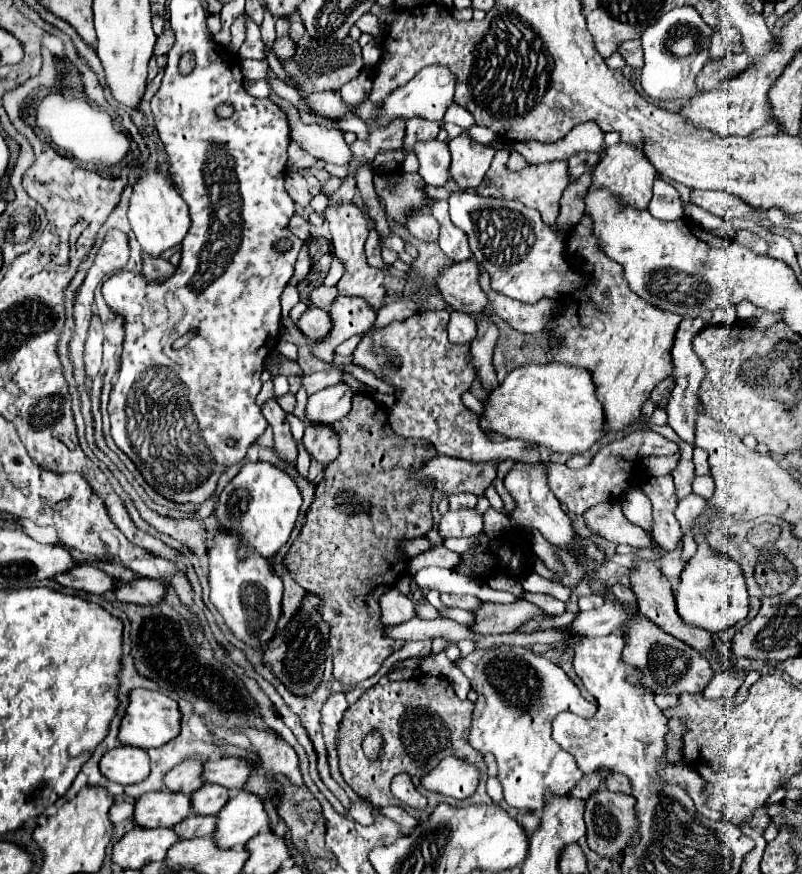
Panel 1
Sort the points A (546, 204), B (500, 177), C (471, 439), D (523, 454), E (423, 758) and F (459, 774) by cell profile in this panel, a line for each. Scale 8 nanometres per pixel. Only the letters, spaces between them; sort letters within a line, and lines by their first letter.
A B
C D
E
F

